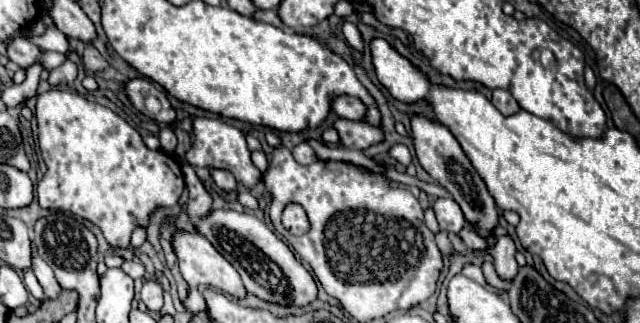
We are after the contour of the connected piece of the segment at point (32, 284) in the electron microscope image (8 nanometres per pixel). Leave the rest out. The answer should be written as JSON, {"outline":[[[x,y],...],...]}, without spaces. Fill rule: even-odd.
{"outline":[[[24,269],[22,271],[24,273],[24,285],[26,285],[26,289],[38,299],[38,301],[44,301],[46,297],[44,297],[44,293],[42,293],[42,287],[40,287],[40,283],[38,283],[38,279],[36,279],[36,275],[30,271],[30,269]]]}

